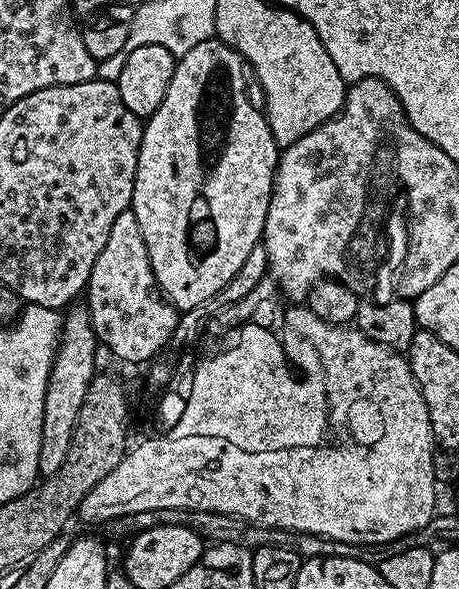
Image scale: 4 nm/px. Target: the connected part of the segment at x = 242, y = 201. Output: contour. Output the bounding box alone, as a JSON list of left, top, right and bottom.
[131,39,279,311]

